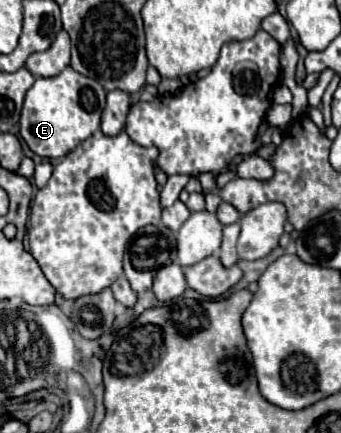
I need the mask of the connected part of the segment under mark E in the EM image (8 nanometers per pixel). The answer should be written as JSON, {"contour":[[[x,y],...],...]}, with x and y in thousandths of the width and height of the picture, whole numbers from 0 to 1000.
{"contour":[[[199,152],[158,180],[106,180],[100,199],[76,212],[59,273],[59,314],[117,365],[188,365],[240,323],[293,300],[305,249],[311,208],[270,180],[252,180]]]}

